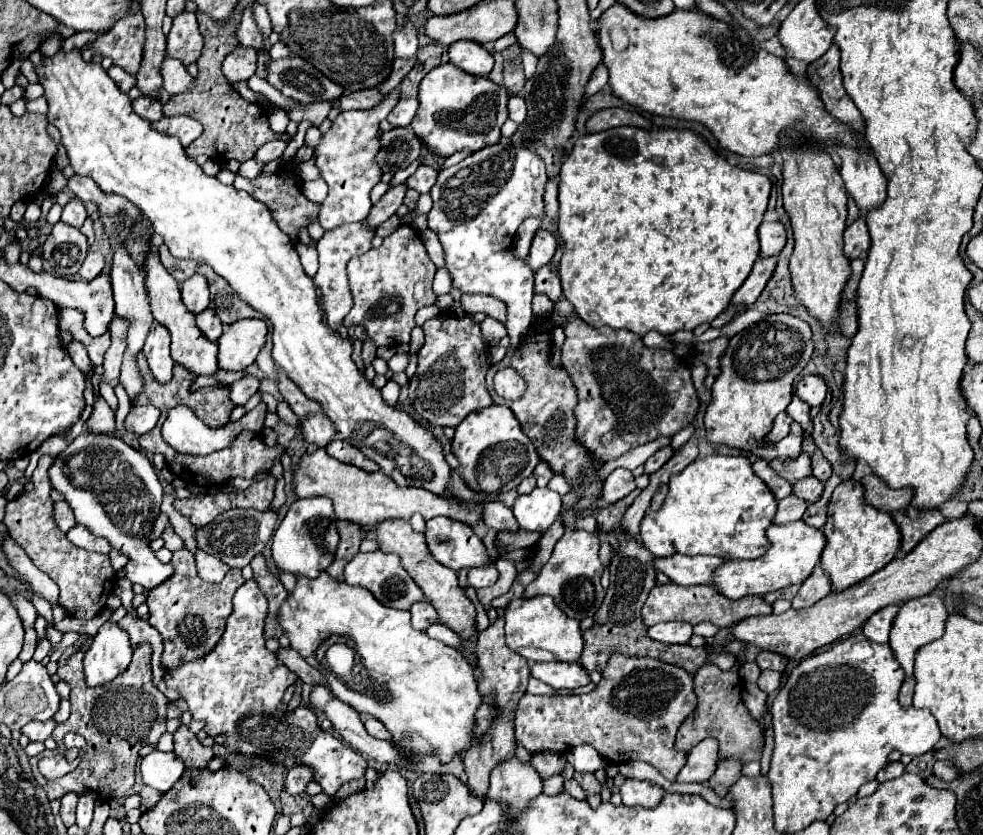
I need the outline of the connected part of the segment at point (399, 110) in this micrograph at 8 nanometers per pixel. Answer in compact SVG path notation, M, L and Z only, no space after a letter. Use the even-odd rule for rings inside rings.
M399 99L399 103L393 107L393 111L387 115L387 121L393 127L405 127L413 121L415 113L417 113L417 99Z

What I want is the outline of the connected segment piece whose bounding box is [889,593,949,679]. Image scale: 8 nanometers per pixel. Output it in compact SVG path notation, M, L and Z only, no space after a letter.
M925 595L925 597L917 597L911 599L907 603L903 603L893 619L893 627L889 633L889 645L893 649L895 659L901 663L901 667L905 669L905 679L913 677L913 657L915 651L935 639L939 639L943 635L945 629L945 621L947 621L947 607L943 603L943 599L939 595Z

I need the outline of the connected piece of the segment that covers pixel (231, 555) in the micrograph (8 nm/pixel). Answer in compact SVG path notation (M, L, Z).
M231 509L217 517L217 525L205 525L195 529L197 547L213 557L219 557L229 567L245 567L249 561L263 551L267 541L271 539L277 527L277 513L275 511L255 511L255 509Z

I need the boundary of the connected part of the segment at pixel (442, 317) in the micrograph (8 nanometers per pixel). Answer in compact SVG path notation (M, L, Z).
M441 311L437 317L425 321L423 325L425 331L425 345L419 349L419 365L417 373L409 381L409 399L415 407L415 411L429 421L433 427L457 427L469 413L485 409L491 405L491 395L485 389L485 373L489 369L487 363L487 345L483 343L481 331L477 323L471 323L467 317L451 317L451 313Z

